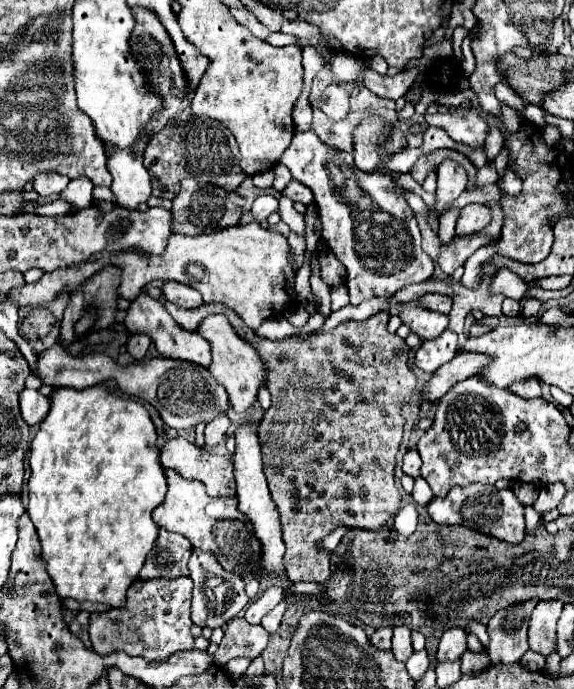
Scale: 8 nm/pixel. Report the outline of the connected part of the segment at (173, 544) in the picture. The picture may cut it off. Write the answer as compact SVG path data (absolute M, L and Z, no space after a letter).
M161 529L157 543L153 551L147 555L137 579L177 579L189 575L187 561L191 557L191 551L193 547L185 537Z

